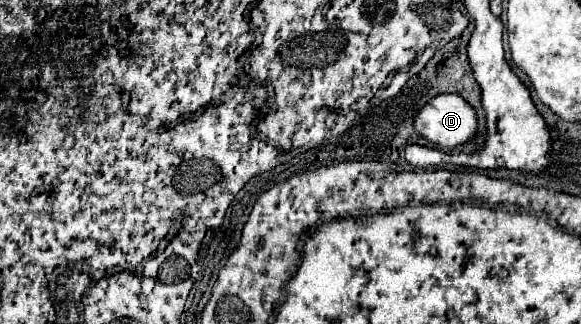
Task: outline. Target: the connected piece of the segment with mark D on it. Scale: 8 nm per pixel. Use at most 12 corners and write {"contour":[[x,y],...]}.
{"contour":[[441,94],[413,128],[455,148],[477,132],[477,114],[459,94]]}

